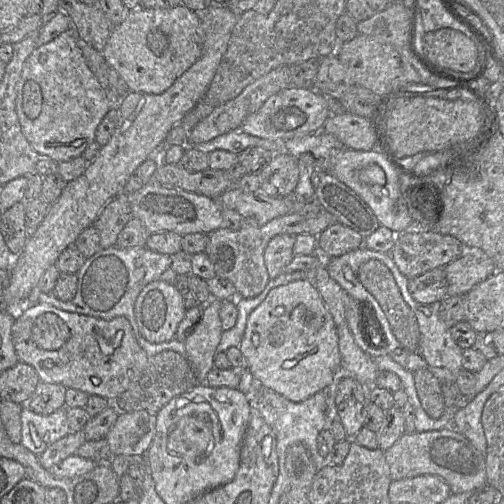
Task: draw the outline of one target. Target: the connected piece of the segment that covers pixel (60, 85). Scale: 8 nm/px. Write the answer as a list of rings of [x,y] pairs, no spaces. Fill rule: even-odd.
[[[71,27],[48,43],[37,46],[24,61],[16,84],[15,108],[23,135],[40,156],[57,162],[81,156],[87,146],[95,141],[98,125],[113,106],[108,91],[88,67],[77,41],[78,37]]]

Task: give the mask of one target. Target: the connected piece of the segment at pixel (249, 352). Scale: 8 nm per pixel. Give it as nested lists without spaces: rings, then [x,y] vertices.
[[[296,280],[271,289],[263,302],[250,313],[239,348],[246,360],[246,369],[251,372],[256,383],[275,391],[293,402],[304,401],[322,390],[328,390],[328,388],[332,387],[337,382],[342,374],[337,328],[331,313],[311,280]]]

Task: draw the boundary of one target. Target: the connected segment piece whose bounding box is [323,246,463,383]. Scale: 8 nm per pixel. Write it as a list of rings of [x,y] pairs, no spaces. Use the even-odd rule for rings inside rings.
[[[361,246],[337,257],[324,257],[330,277],[352,298],[370,304],[380,324],[380,336],[373,337],[374,346],[385,344],[387,355],[403,368],[414,373],[418,369],[429,370],[441,383],[455,382],[462,368],[462,349],[452,338],[450,327],[438,314],[439,302],[422,304],[416,301],[408,289],[409,279],[395,265],[389,253],[382,253]]]

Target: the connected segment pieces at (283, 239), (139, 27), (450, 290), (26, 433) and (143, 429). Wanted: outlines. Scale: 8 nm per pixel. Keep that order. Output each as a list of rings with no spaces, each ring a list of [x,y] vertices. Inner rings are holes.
[[[278,234],[267,243],[264,250],[264,262],[270,279],[282,274],[284,268],[293,259],[295,236],[292,234]]]
[[[182,4],[156,9],[139,5],[129,9],[124,20],[113,27],[102,55],[118,72],[128,91],[160,94],[199,58],[199,24],[200,14]]]
[[[464,249],[459,258],[445,266],[447,296],[465,295],[496,271],[493,261],[484,251]]]
[[[23,405],[20,421],[20,444],[35,455],[41,454],[48,445],[69,434],[65,408],[49,415],[39,415]]]
[[[146,410],[120,412],[105,436],[112,455],[143,456],[156,429],[156,413]]]

